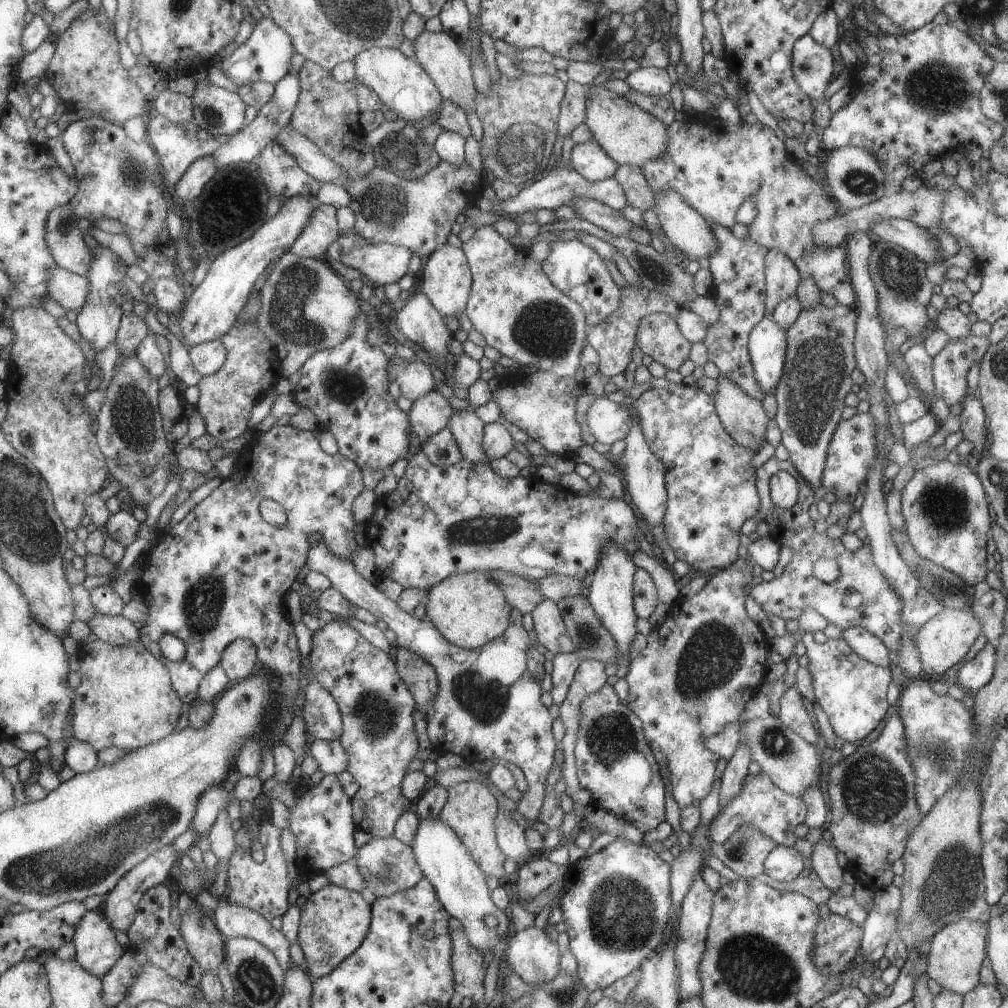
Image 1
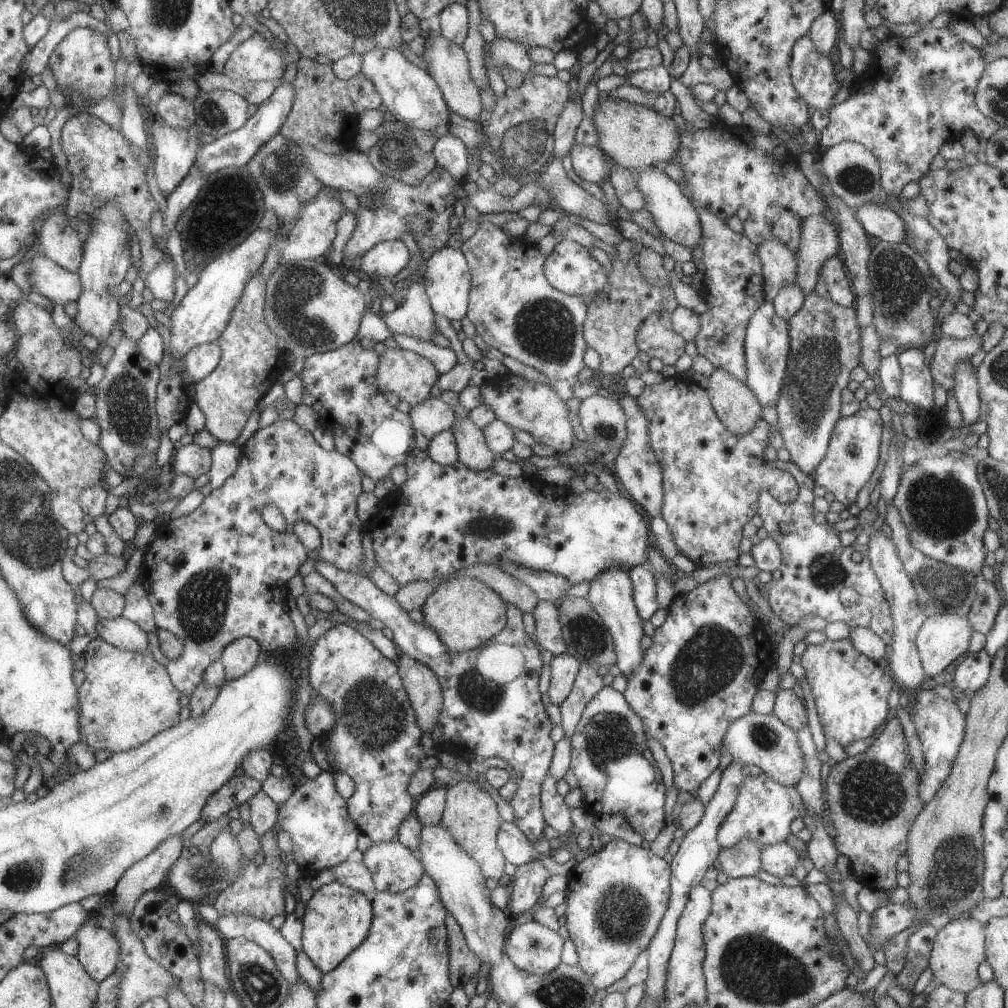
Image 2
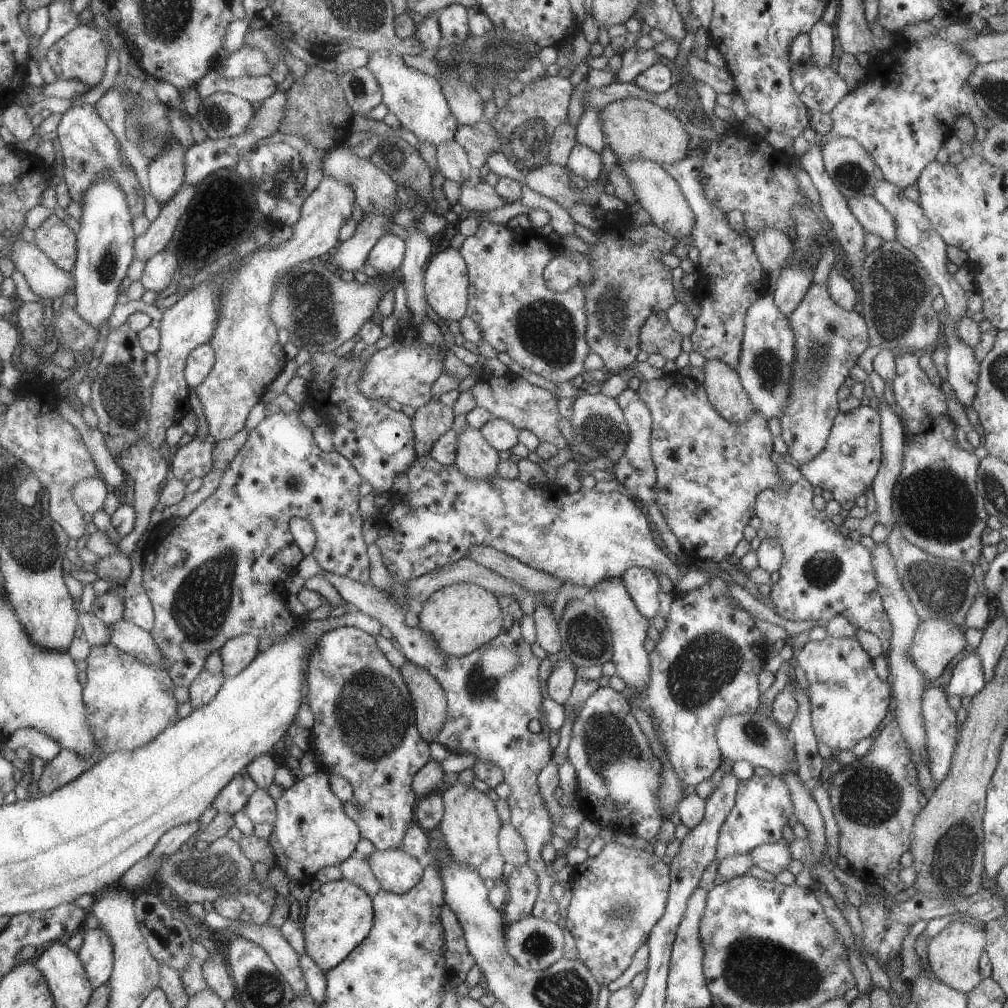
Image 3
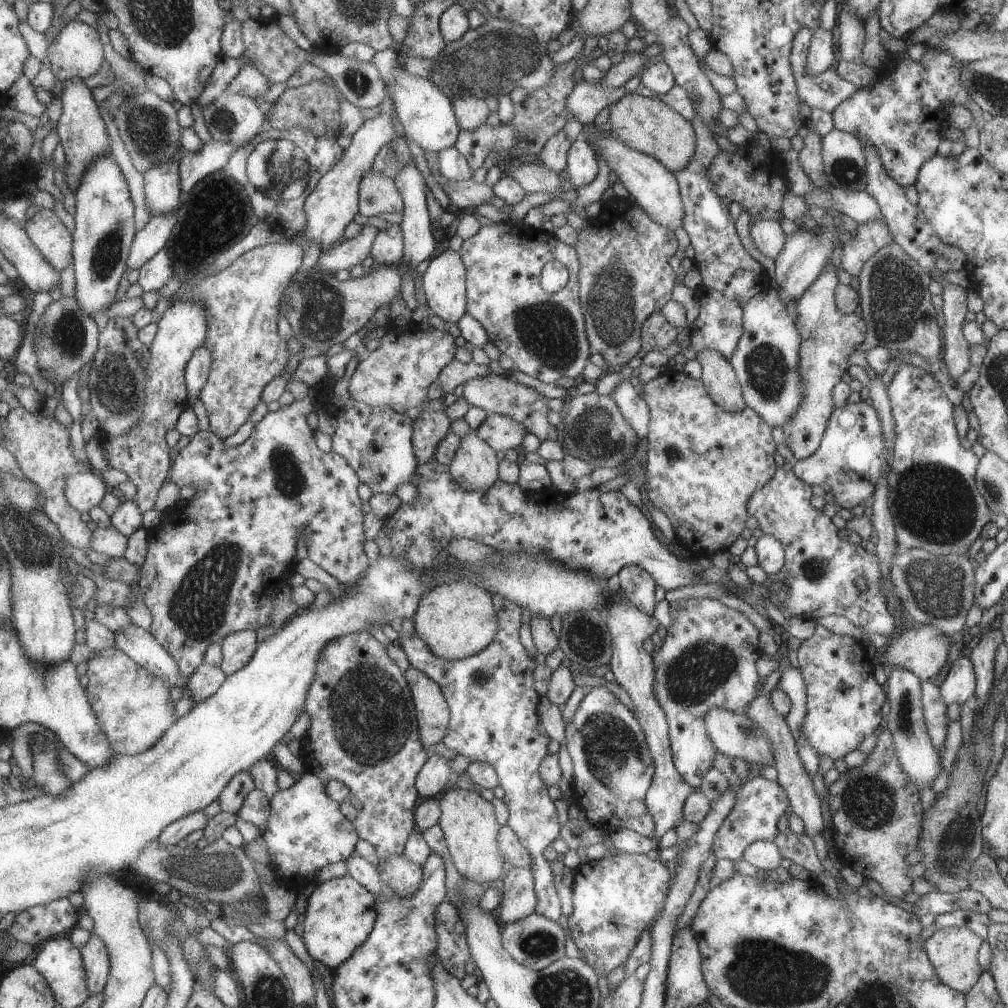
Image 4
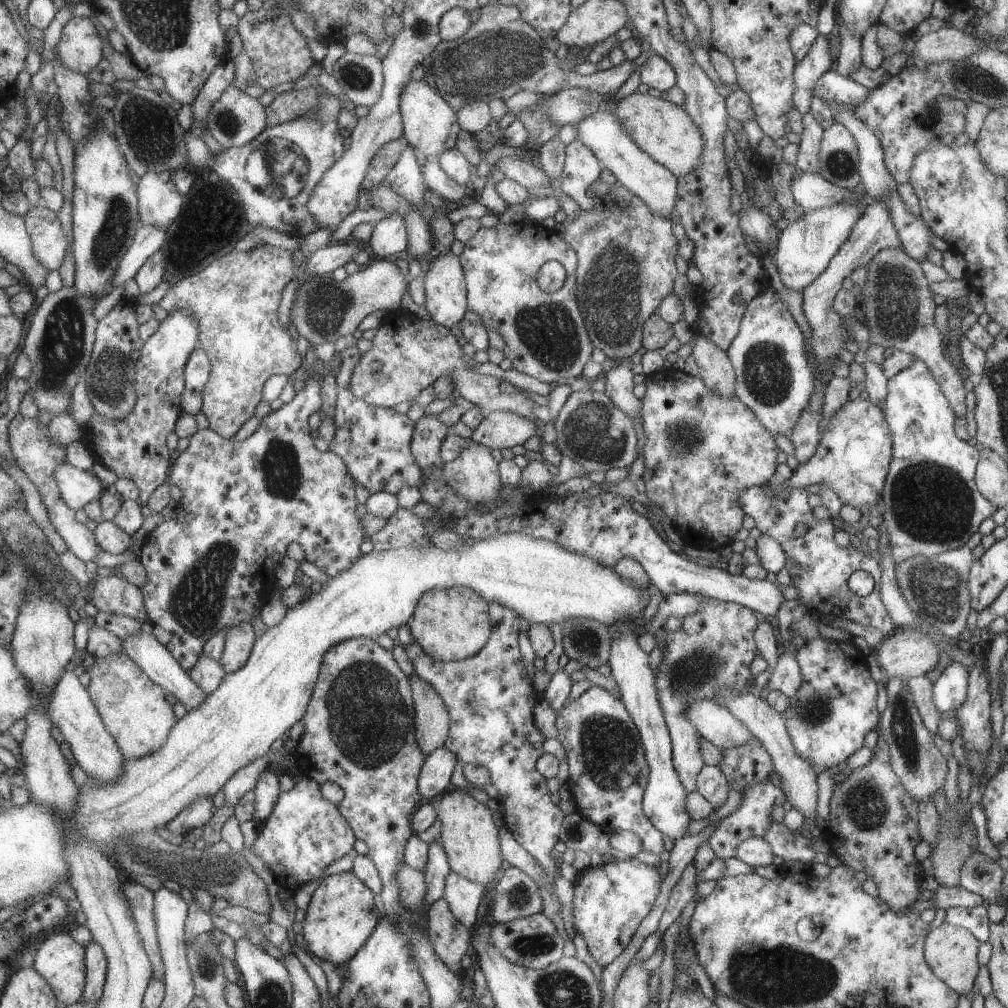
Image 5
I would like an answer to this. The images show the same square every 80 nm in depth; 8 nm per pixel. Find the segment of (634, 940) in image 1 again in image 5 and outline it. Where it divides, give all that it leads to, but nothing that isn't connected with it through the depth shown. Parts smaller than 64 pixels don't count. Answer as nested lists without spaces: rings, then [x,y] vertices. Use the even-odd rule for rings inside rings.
[[[634,857],[578,871],[572,890],[572,928],[582,936],[587,952],[599,967],[604,969],[623,952],[639,922],[649,914],[662,880],[658,867]]]

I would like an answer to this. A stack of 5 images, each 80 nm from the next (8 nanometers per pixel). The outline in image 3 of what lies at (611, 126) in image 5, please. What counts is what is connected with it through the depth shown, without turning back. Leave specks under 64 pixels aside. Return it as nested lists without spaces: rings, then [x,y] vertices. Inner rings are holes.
[[[641,159],[627,161],[626,163],[619,163],[617,160],[616,162],[627,175],[629,184],[637,199],[636,207],[643,208],[647,212],[651,223],[677,242],[681,238],[690,237],[694,225],[694,214],[691,212],[685,197],[681,194],[677,182],[661,168],[661,165]]]

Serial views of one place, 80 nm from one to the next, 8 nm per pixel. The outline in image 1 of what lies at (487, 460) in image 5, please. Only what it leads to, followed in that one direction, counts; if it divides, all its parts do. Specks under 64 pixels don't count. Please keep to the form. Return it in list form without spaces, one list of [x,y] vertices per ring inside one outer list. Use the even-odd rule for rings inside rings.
[[[453,410],[450,414],[447,428],[451,431],[463,459],[469,462],[487,462],[485,453],[481,450],[482,420],[475,411]]]

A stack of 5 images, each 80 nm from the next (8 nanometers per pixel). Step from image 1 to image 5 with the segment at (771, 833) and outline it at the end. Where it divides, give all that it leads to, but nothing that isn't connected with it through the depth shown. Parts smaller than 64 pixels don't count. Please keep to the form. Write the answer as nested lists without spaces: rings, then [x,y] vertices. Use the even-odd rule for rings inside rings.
[[[765,779],[753,783],[742,792],[739,806],[731,814],[722,818],[707,839],[716,858],[728,859],[736,856],[736,848],[749,837],[761,837],[772,825],[771,808],[781,806],[786,800],[784,792]]]

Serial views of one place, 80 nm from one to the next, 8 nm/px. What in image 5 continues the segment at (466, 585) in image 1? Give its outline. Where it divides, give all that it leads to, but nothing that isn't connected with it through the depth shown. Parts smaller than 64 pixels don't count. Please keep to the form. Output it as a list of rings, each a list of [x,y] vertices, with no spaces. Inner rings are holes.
[[[467,587],[434,588],[421,595],[406,625],[427,656],[443,662],[460,661],[477,654],[490,637],[488,602]]]

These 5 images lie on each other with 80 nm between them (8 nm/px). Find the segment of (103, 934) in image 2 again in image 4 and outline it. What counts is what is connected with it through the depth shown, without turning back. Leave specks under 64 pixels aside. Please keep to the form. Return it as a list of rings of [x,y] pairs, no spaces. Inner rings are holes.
[[[91,932],[87,942],[79,949],[84,971],[86,972],[86,985],[90,995],[100,993],[108,979],[110,967],[108,952],[104,942]]]

